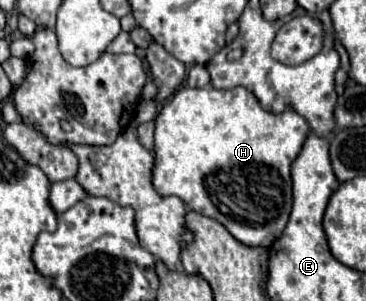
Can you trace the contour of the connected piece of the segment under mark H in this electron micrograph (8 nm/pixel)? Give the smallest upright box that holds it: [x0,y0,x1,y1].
[153,86,311,246]

